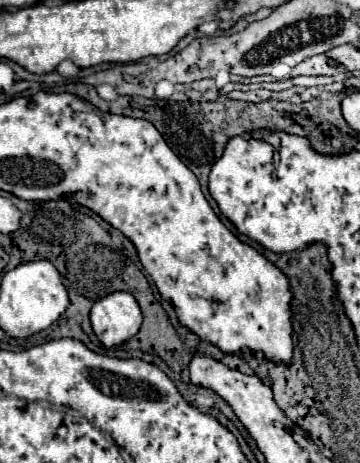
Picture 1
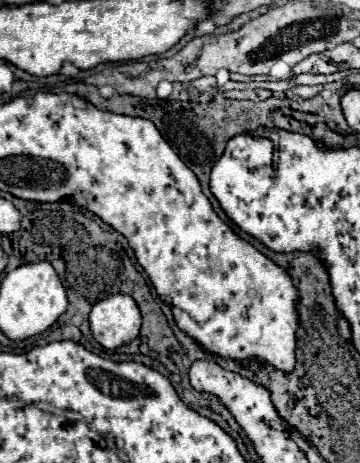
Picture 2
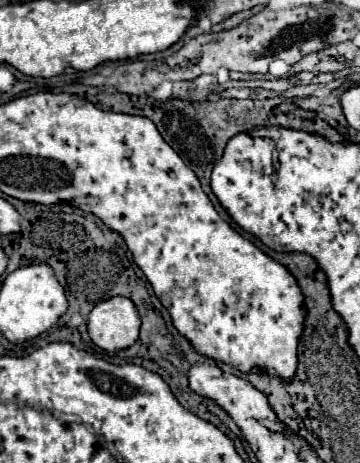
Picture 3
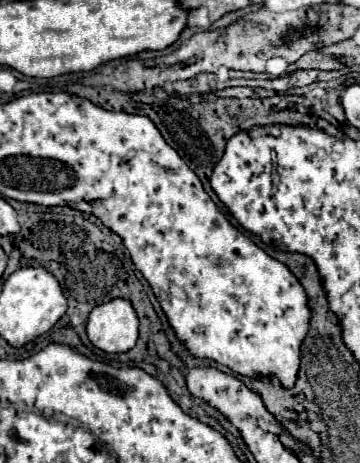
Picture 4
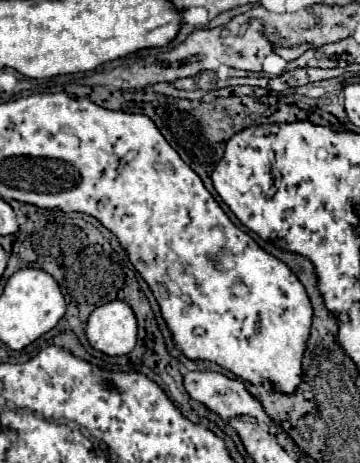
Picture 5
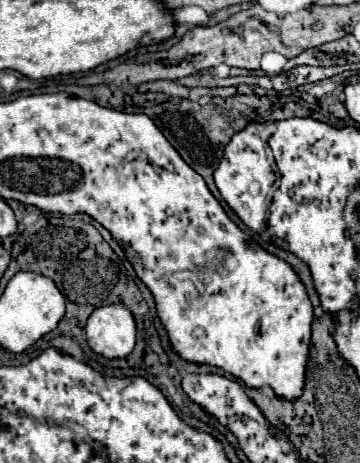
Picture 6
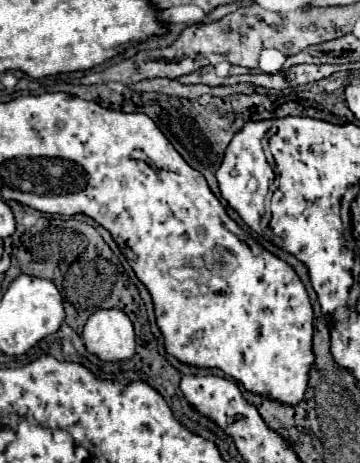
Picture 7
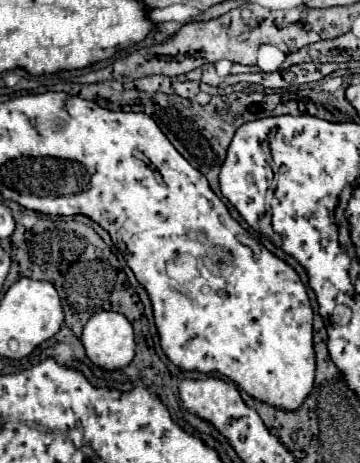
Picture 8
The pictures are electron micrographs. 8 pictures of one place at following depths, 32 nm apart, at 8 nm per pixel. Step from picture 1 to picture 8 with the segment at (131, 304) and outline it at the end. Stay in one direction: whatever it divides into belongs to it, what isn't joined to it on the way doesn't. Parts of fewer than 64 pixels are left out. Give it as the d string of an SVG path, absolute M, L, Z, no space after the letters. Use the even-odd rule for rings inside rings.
M118 312L94 314L86 322L80 340L90 362L102 370L120 370L134 358L132 324Z

